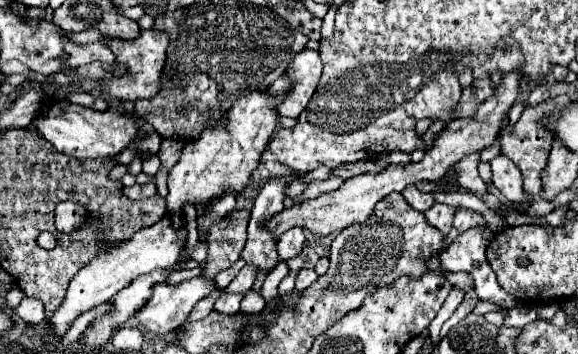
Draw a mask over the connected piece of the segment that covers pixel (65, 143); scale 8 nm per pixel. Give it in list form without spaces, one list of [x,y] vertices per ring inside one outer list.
[[[56,102],[50,110],[50,114],[36,118],[36,122],[32,122],[38,132],[62,154],[74,156],[78,160],[86,160],[86,158],[114,158],[116,154],[120,154],[122,150],[126,150],[132,142],[136,142],[140,128],[136,126],[136,120],[118,112],[118,110],[108,110],[108,112],[96,112],[78,104],[70,104],[70,102]]]

